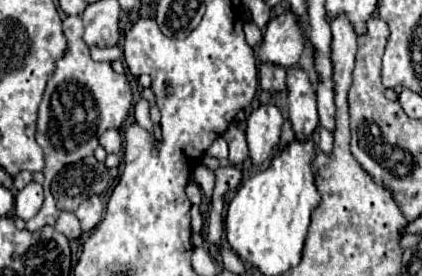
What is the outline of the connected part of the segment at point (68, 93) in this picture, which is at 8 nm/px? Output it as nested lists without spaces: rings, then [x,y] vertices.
[[[66,17],[62,21],[64,37],[68,43],[66,53],[56,61],[56,69],[46,85],[44,99],[38,109],[38,145],[44,149],[44,205],[40,213],[26,223],[28,231],[38,231],[44,225],[54,225],[60,211],[54,205],[50,193],[50,181],[66,165],[76,163],[94,153],[98,147],[98,135],[106,129],[120,129],[124,117],[132,107],[132,91],[124,73],[112,71],[110,63],[96,63],[90,57],[90,49],[82,39],[82,17]]]

